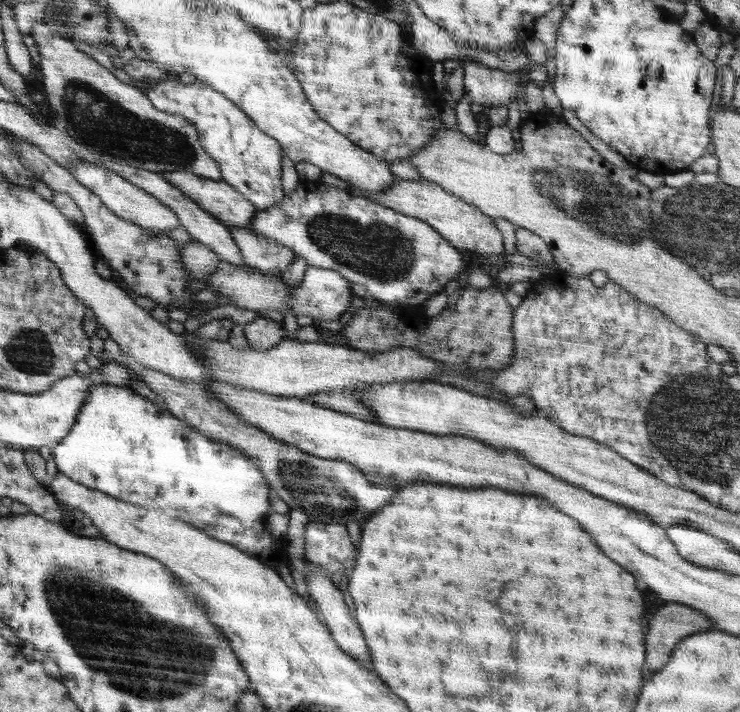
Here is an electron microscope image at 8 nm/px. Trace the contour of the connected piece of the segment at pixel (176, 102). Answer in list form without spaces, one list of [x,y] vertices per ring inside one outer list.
[[[178,80],[151,82],[146,92],[154,108],[179,114],[197,128],[198,141],[204,152],[218,165],[223,182],[236,189],[256,210],[278,206],[283,199],[282,146],[268,136],[252,119],[229,98],[205,82],[184,84]]]

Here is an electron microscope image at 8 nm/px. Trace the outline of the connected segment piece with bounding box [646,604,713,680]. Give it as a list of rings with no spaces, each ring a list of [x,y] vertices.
[[[682,604],[660,608],[650,620],[646,636],[646,680],[668,662],[668,650],[672,654],[674,646],[690,636],[690,632],[696,634],[710,630],[712,624],[710,618]]]

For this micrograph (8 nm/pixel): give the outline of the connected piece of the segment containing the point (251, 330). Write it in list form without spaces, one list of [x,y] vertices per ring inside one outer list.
[[[258,317],[245,324],[244,336],[254,350],[270,350],[283,340],[283,325],[273,319]]]

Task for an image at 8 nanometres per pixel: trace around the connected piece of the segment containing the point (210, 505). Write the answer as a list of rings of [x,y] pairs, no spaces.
[[[113,384],[91,386],[85,405],[78,413],[70,432],[53,446],[57,469],[78,484],[109,494],[111,497],[138,504],[144,508],[162,510],[174,516],[174,510],[186,510],[192,518],[204,520],[204,526],[214,524],[216,514],[232,514],[251,527],[269,513],[269,492],[272,488],[258,465],[227,442],[208,438],[181,422],[172,413],[162,411],[154,402],[135,394],[130,387]]]

